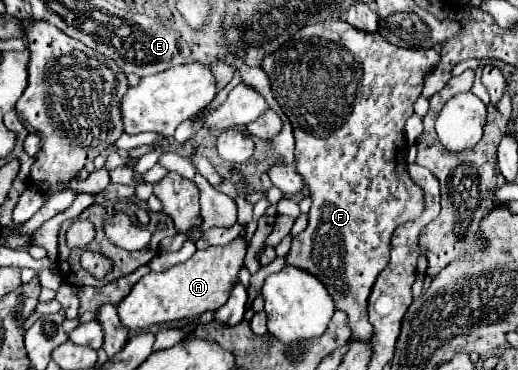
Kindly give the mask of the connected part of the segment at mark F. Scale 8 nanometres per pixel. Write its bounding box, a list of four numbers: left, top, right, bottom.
[263,18,439,342]

